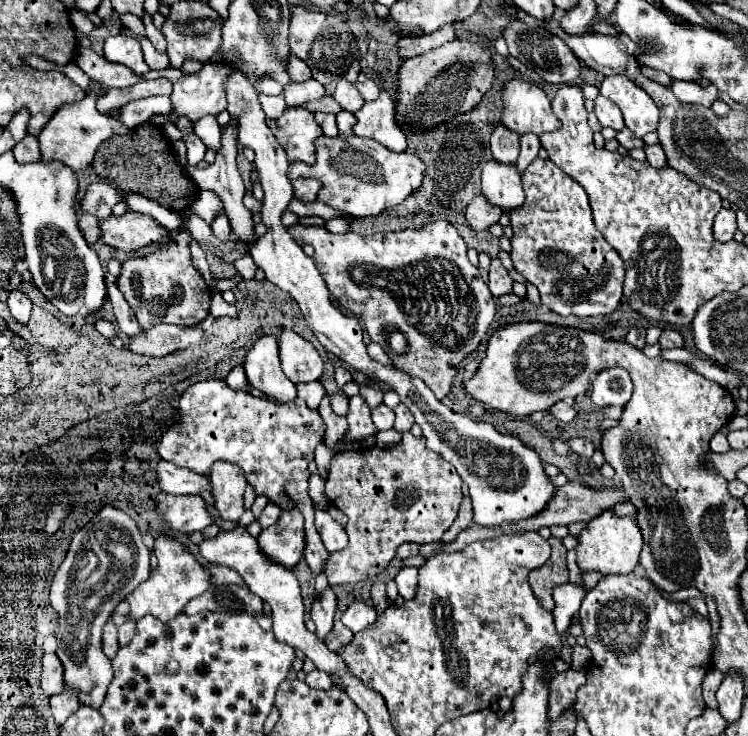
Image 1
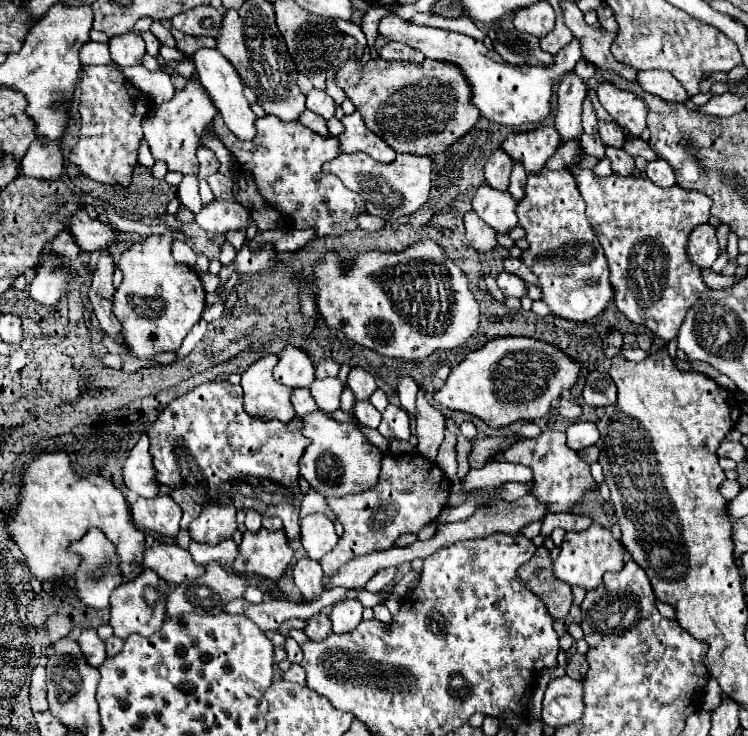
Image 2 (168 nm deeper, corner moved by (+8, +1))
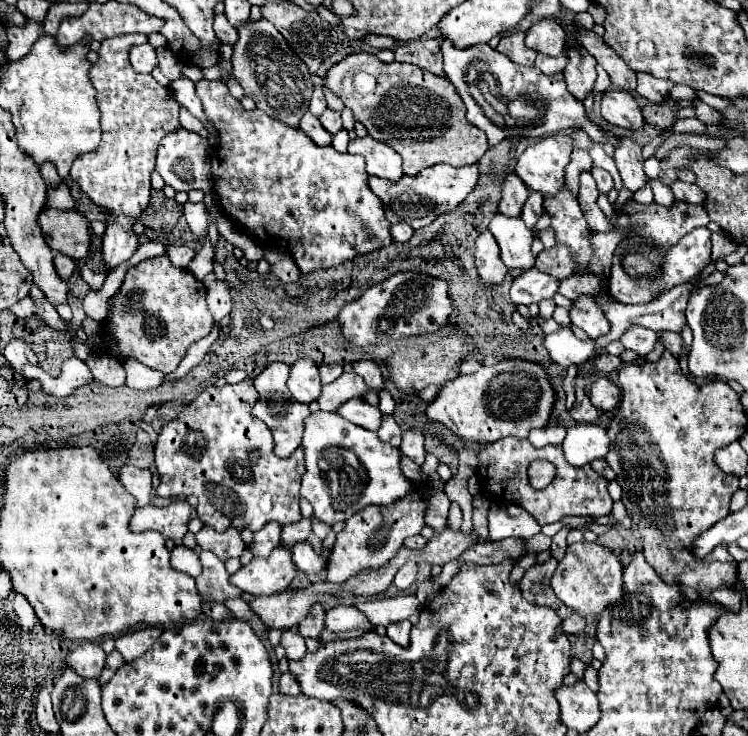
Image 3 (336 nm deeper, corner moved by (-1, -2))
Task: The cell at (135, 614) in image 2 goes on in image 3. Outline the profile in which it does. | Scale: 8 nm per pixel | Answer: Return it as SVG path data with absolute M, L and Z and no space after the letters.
M147 627L147 629L137 629L131 633L125 633L123 637L119 637L117 643L117 651L125 657L125 661L133 661L137 657L141 657L145 651L151 649L151 645L161 637L163 629L159 627Z

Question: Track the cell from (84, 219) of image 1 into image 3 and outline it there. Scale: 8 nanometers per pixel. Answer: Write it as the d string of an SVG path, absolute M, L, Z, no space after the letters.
M57 253L55 255L55 269L57 273L63 277L63 279L69 279L73 275L73 271L77 269L77 261L73 257L67 257L67 255L61 255Z

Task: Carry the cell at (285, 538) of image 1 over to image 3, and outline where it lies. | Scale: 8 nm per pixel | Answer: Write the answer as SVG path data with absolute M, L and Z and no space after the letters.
M277 545L267 559L255 557L249 565L243 565L231 575L231 583L251 595L273 595L289 589L297 567L291 559L291 549Z

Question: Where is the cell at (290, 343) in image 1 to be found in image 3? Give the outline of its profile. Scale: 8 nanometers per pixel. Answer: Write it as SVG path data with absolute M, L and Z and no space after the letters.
M297 359L291 365L287 387L291 395L301 403L311 403L321 393L321 379L319 369L311 359Z

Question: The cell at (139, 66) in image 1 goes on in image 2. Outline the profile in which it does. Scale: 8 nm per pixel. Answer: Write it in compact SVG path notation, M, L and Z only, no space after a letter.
M134 32L112 36L108 44L110 44L110 56L118 66L138 66L146 52L144 40Z

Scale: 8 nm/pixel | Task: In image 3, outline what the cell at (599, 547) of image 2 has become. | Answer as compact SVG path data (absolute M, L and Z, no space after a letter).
M573 543L567 547L565 557L559 561L559 567L555 569L555 575L551 579L551 587L555 595L573 611L579 615L599 615L609 603L615 603L623 595L623 565L617 557L617 553L609 547L603 547L599 543Z

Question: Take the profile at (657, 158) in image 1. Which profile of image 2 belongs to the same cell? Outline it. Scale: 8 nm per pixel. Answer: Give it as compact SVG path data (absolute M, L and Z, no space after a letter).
M658 158L658 160L654 160L654 162L648 162L648 166L646 166L646 176L654 182L654 184L658 184L660 188L672 188L674 184L676 184L676 178L674 178L674 170L670 168L670 164L666 162L666 160L662 160L662 158Z

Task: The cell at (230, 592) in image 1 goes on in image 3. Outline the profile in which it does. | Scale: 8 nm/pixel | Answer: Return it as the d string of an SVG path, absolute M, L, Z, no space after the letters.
M201 551L201 565L203 573L195 579L197 583L197 593L201 601L205 603L225 603L227 599L237 599L241 597L243 591L239 591L235 585L229 581L229 573L217 555L211 551Z

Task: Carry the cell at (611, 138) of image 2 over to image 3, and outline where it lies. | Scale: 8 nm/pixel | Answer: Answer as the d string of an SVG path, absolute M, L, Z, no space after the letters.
M631 130L619 137L619 145L615 149L613 159L621 173L623 185L631 191L637 191L647 183L647 175L643 171L642 148L650 137L648 133Z

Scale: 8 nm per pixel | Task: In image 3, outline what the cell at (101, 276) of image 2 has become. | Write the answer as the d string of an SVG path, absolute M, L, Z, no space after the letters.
M133 33L101 43L99 61L93 63L89 79L97 91L103 135L99 147L77 157L71 167L71 179L79 183L81 191L93 203L115 213L115 217L107 221L107 231L103 235L103 261L109 271L125 263L137 249L137 235L131 231L131 225L149 203L149 179L155 169L157 145L163 135L179 127L179 103L173 99L169 87L129 67L129 47L135 43L147 43L147 37L143 33Z

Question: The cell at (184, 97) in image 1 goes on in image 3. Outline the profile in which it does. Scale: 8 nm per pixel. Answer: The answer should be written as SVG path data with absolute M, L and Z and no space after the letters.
M179 127L173 133L167 133L157 149L157 167L159 175L167 185L171 185L175 191L191 191L191 189L203 189L205 193L213 189L213 175L211 175L211 147L205 137L201 137L195 131L187 131L185 127Z

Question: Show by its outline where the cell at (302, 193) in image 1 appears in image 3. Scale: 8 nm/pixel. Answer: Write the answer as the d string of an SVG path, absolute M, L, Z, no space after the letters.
M201 79L195 89L207 121L219 131L219 145L211 159L217 201L223 211L229 211L231 219L245 227L245 233L253 235L264 247L279 245L291 251L303 273L321 267L337 267L347 259L391 243L391 223L385 221L381 201L367 187L365 159L361 155L339 153L331 145L319 147L301 129L287 127L257 109L245 111L221 81Z

